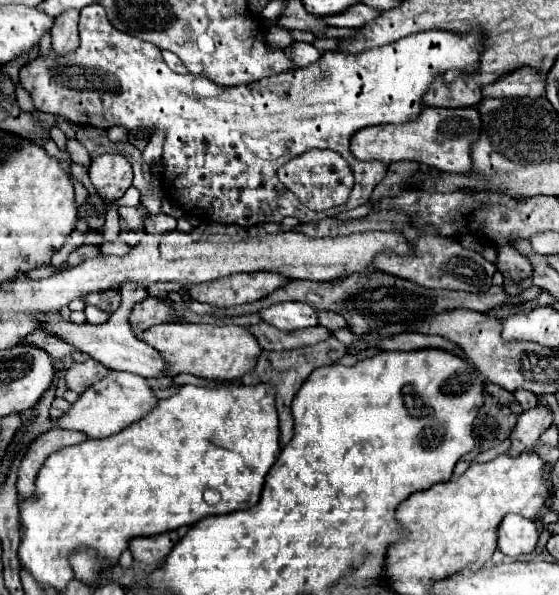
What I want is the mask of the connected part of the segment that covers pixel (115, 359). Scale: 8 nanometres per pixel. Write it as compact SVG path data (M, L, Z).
M125 284L121 288L121 306L117 312L111 314L111 318L105 322L105 324L73 324L71 320L63 320L59 314L57 316L45 316L43 320L43 328L51 334L57 334L61 336L63 340L67 340L69 344L73 344L77 350L81 352L87 352L91 358L95 358L97 362L105 364L107 368L113 368L113 370L123 370L123 372L131 372L131 374L137 374L137 376L143 376L143 378L161 378L161 376L167 376L169 372L169 366L165 364L163 356L151 348L149 344L145 344L143 340L139 340L131 326L127 324L127 318L123 316L123 310L131 310L133 304L137 304L139 300L145 300L147 298L147 290L141 288L141 286L135 286L135 284Z

